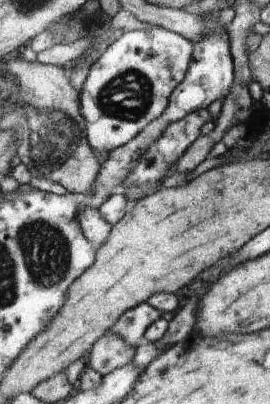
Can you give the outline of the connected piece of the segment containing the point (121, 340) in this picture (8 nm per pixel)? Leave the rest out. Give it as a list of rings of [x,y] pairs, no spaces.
[[[108,331],[90,350],[89,367],[103,376],[136,360],[138,349],[130,345],[122,334]]]

